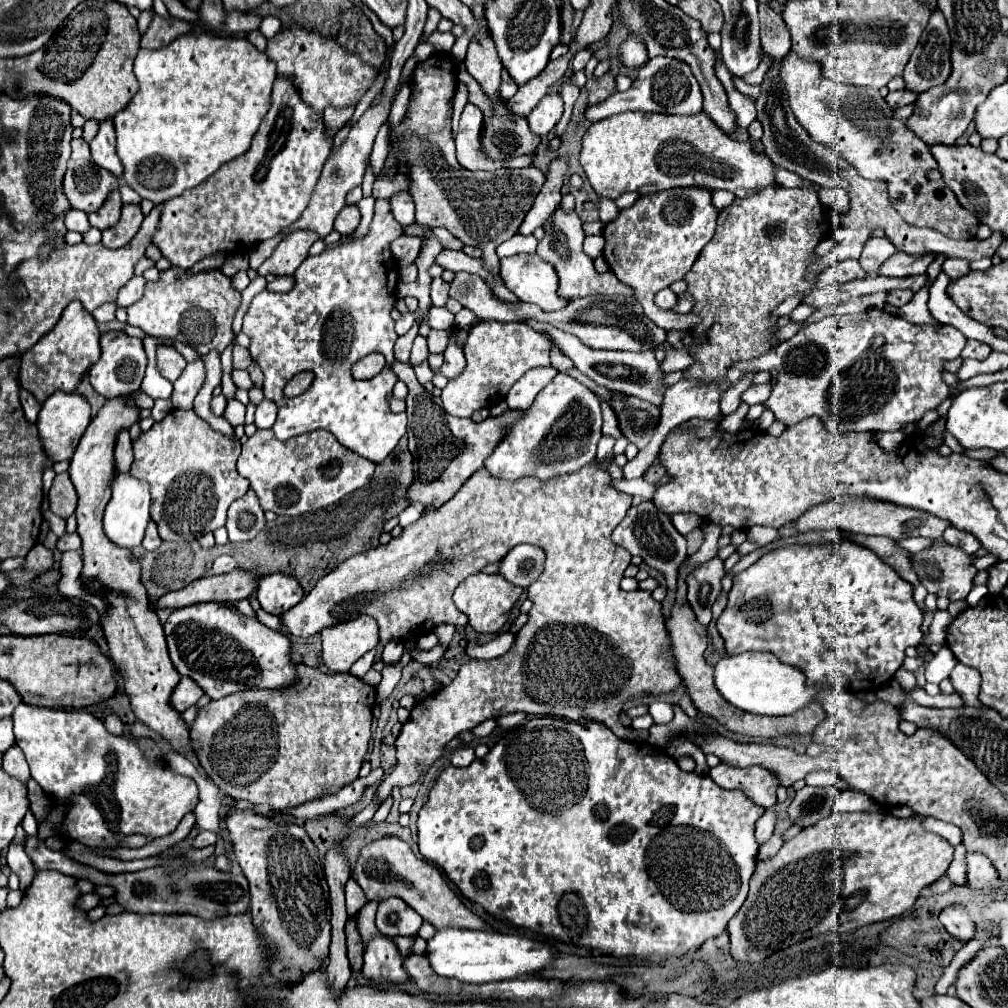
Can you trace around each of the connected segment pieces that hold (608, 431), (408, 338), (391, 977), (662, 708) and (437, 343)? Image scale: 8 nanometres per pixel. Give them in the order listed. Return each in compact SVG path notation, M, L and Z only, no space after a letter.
M601 401L601 407L603 407L603 435L611 435L611 437L619 439L621 431L619 431L619 425L615 423L615 413L611 413L607 403L603 403L603 401Z
M414 323L407 334L397 338L394 346L394 356L398 361L408 363L413 341L418 334L419 324Z
M375 935L367 941L363 953L363 973L381 985L403 985L409 981L397 945L385 935Z
M655 701L649 705L649 715L653 717L653 721L657 725L663 725L663 723L669 723L673 719L673 707L669 703Z
M431 329L427 337L427 345L431 354L442 354L448 343L448 335L445 330Z

